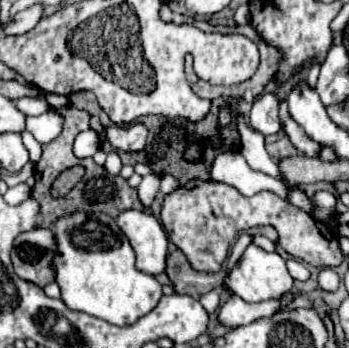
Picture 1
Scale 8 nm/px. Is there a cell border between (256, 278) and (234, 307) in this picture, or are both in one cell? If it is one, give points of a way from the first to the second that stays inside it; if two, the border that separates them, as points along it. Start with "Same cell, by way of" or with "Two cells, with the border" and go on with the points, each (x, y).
Two cells, with the border (233, 294), (238, 295), (238, 297), (241, 297), (248, 303), (258, 304), (262, 301), (282, 300), (282, 297), (292, 292)

